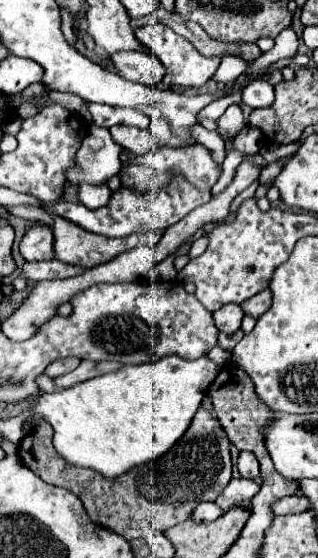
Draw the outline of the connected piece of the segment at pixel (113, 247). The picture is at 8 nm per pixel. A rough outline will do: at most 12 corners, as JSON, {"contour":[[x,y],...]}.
{"contour":[[54,216],[56,258],[86,268],[138,244],[136,234],[106,238]]}

